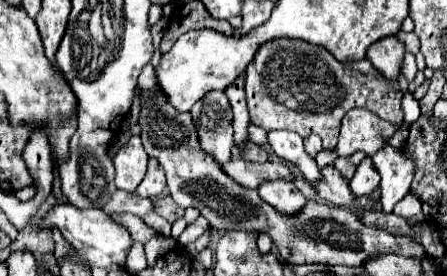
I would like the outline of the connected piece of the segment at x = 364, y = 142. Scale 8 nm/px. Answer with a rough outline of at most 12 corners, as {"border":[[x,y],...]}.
{"border":[[353,109],[341,121],[337,149],[315,157],[319,169],[339,155],[373,157],[397,125]]}

